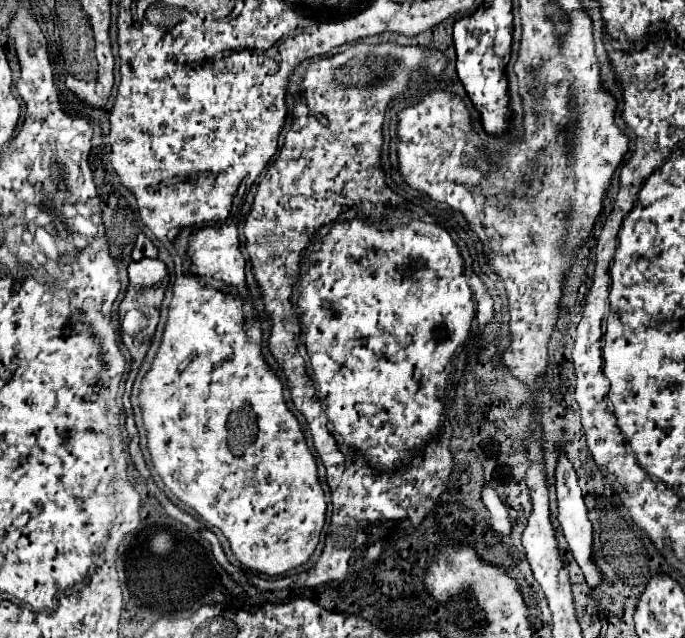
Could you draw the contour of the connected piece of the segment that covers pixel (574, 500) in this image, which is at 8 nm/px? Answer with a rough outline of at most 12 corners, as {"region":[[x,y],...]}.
{"region":[[560,457],[556,467],[558,521],[588,587],[604,573],[592,555],[588,519],[576,471]]}

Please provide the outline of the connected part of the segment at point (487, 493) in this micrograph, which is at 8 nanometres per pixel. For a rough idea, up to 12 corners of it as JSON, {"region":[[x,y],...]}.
{"region":[[482,489],[482,503],[490,511],[492,529],[510,535],[508,511],[496,491]]}

